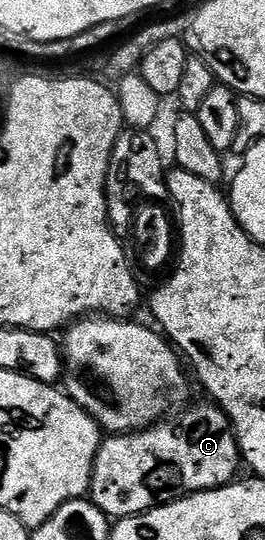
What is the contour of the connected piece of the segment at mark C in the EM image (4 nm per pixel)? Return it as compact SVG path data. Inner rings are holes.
M207 402L197 407L189 406L145 431L116 433L101 442L92 470L90 499L102 514L117 520L127 519L129 515L141 515L162 503L183 499L189 493L226 487L237 478L236 470L242 467L242 456L240 446L236 443L236 433L228 422L228 414L215 402Z

